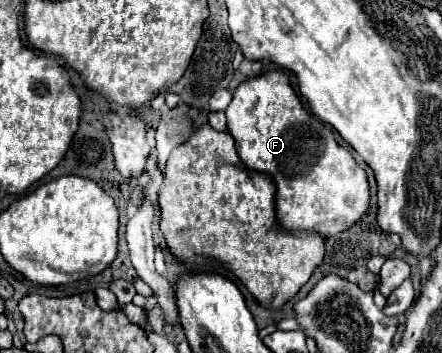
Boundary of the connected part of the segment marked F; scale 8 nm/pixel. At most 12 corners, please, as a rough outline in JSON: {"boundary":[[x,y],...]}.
{"boundary":[[285,71],[225,115],[241,161],[277,187],[279,225],[331,237],[369,183]]}

